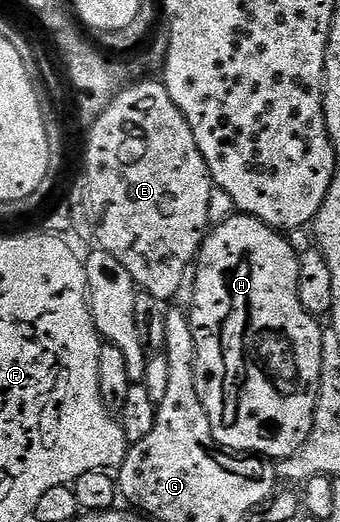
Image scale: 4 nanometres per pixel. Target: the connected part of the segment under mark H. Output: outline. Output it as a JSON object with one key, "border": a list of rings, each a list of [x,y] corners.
{"border":[[[232,214],[225,220],[218,221],[208,231],[203,247],[199,249],[197,263],[193,268],[193,284],[195,289],[191,292],[191,308],[189,319],[191,333],[195,343],[195,385],[197,394],[207,411],[209,426],[213,430],[213,438],[220,448],[230,450],[236,454],[254,454],[264,457],[272,462],[287,459],[297,453],[309,438],[315,420],[315,408],[318,406],[319,388],[322,382],[322,338],[324,325],[316,317],[310,316],[301,306],[299,297],[299,258],[300,253],[286,240],[282,231],[270,228],[252,216]]]}

